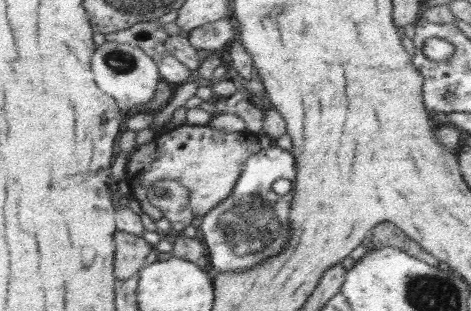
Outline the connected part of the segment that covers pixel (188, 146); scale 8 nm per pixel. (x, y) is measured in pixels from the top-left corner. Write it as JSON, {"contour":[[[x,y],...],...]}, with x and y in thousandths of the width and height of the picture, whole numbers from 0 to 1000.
{"contour":[[[386,399],[272,489],[261,598],[297,653],[304,682],[335,711],[346,691],[314,650],[314,598],[340,579],[382,585],[403,621],[401,662],[410,698],[429,698],[493,624],[522,514],[556,479],[552,466],[550,434],[522,418],[473,428],[442,399]]]}

